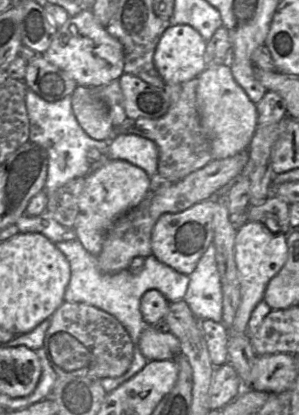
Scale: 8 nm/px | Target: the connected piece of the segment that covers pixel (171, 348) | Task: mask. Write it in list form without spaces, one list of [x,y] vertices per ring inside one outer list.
[[[147,326],[139,338],[139,348],[148,361],[173,360],[180,353],[180,340],[172,333],[160,333]]]

